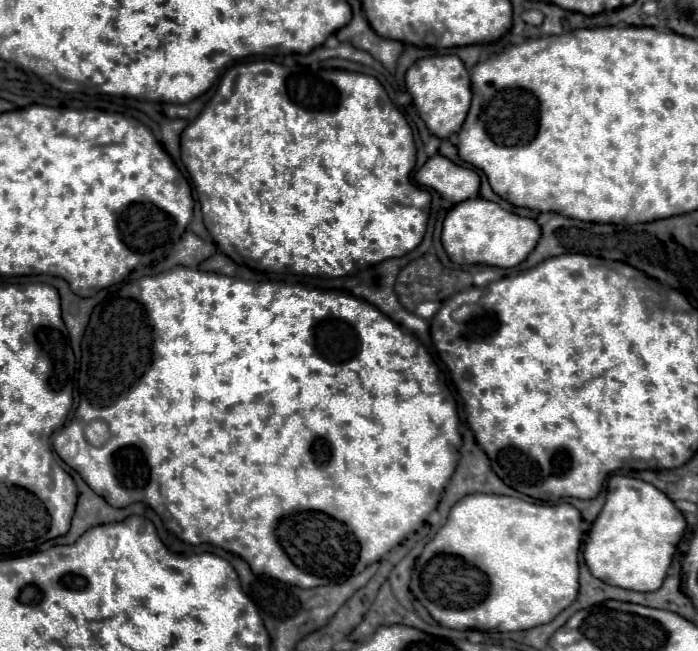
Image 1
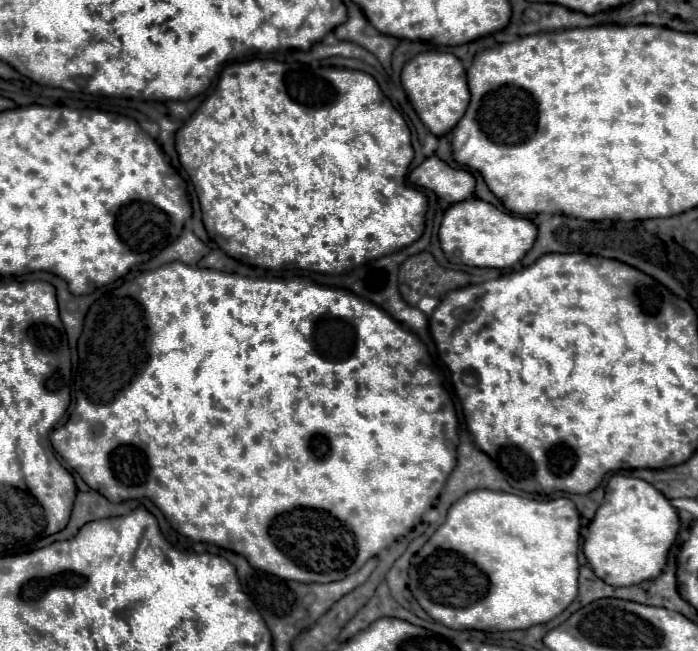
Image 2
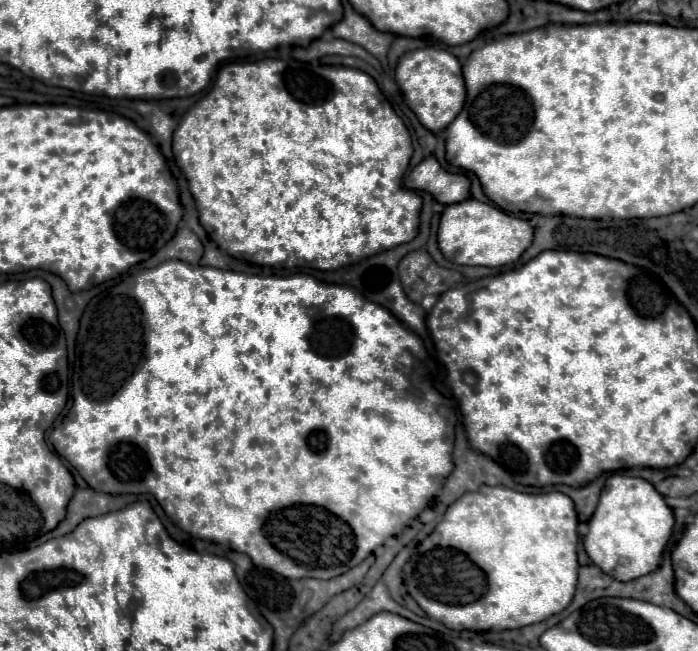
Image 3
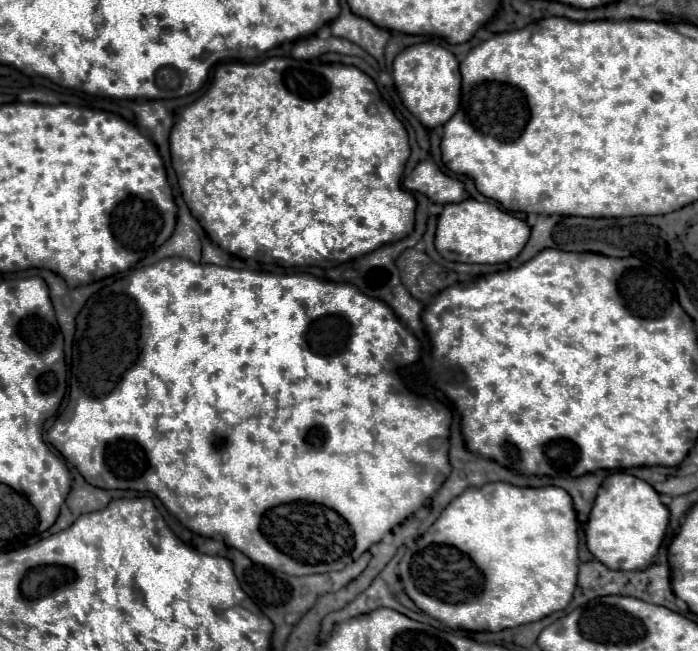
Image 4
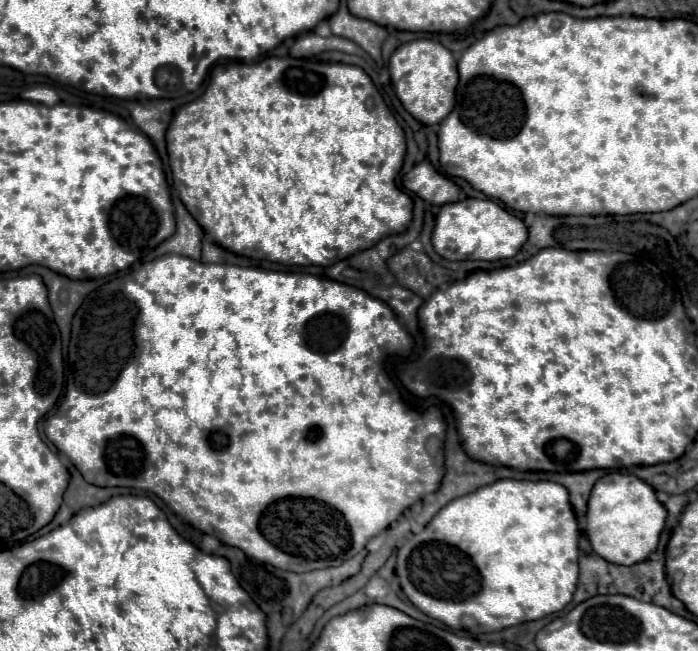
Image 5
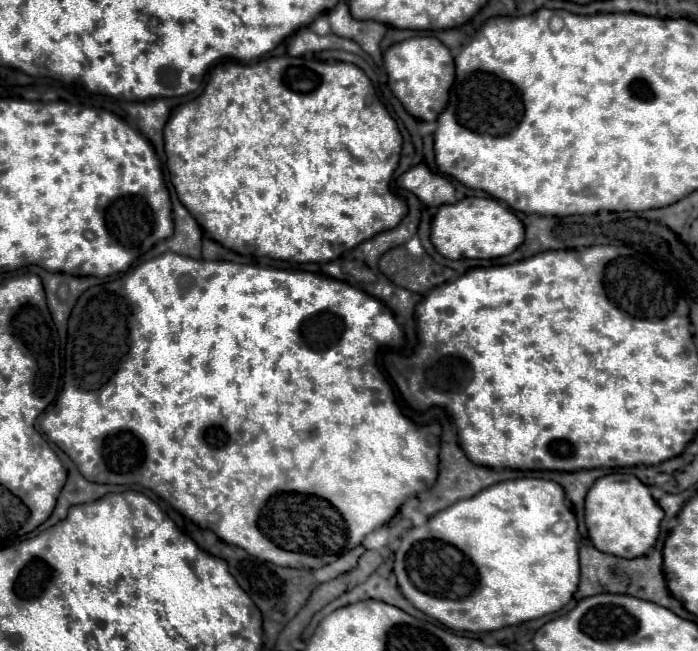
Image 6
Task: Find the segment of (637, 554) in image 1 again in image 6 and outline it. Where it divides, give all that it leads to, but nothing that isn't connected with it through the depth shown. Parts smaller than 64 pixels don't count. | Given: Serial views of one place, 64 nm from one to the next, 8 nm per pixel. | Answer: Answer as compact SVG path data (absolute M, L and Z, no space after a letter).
M612 472L598 478L586 494L586 528L592 544L608 554L638 558L654 546L664 510L652 498L650 488L632 474Z

